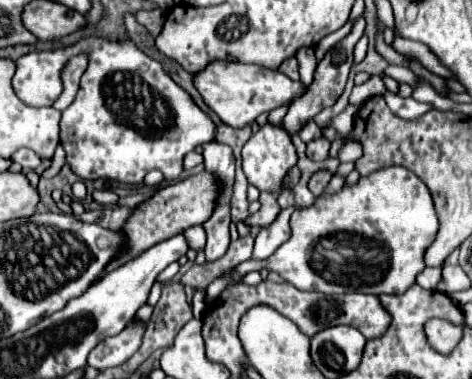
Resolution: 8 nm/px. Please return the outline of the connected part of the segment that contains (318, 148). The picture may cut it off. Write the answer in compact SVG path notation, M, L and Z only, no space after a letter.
M322 136L322 138L316 138L312 142L308 142L306 146L306 156L314 162L322 162L328 158L328 148L330 148L330 142Z

